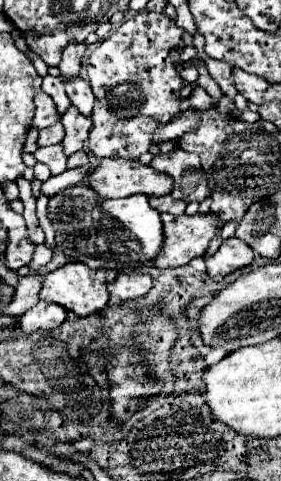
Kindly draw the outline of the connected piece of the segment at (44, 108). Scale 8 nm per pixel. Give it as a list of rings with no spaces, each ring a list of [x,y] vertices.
[[[39,91],[35,97],[35,117],[31,121],[31,127],[39,131],[39,129],[45,129],[57,121],[59,121],[59,115],[55,111],[55,103],[51,101],[51,97],[47,93]]]

